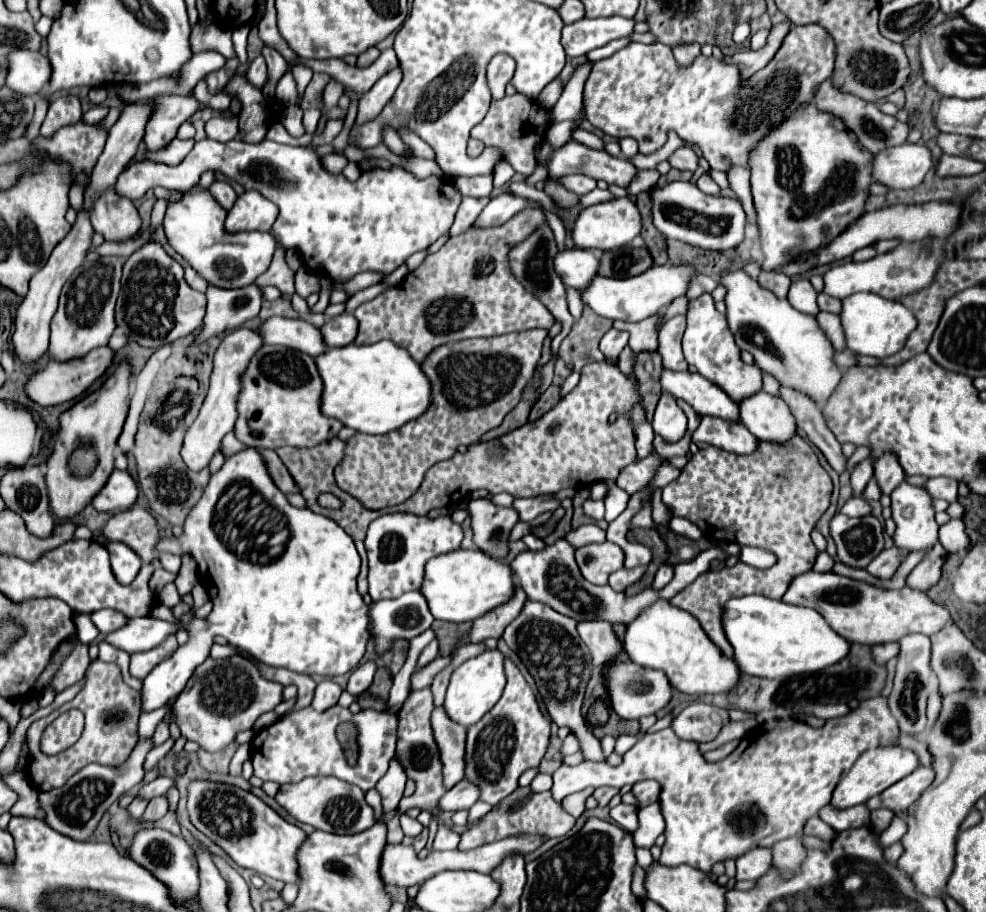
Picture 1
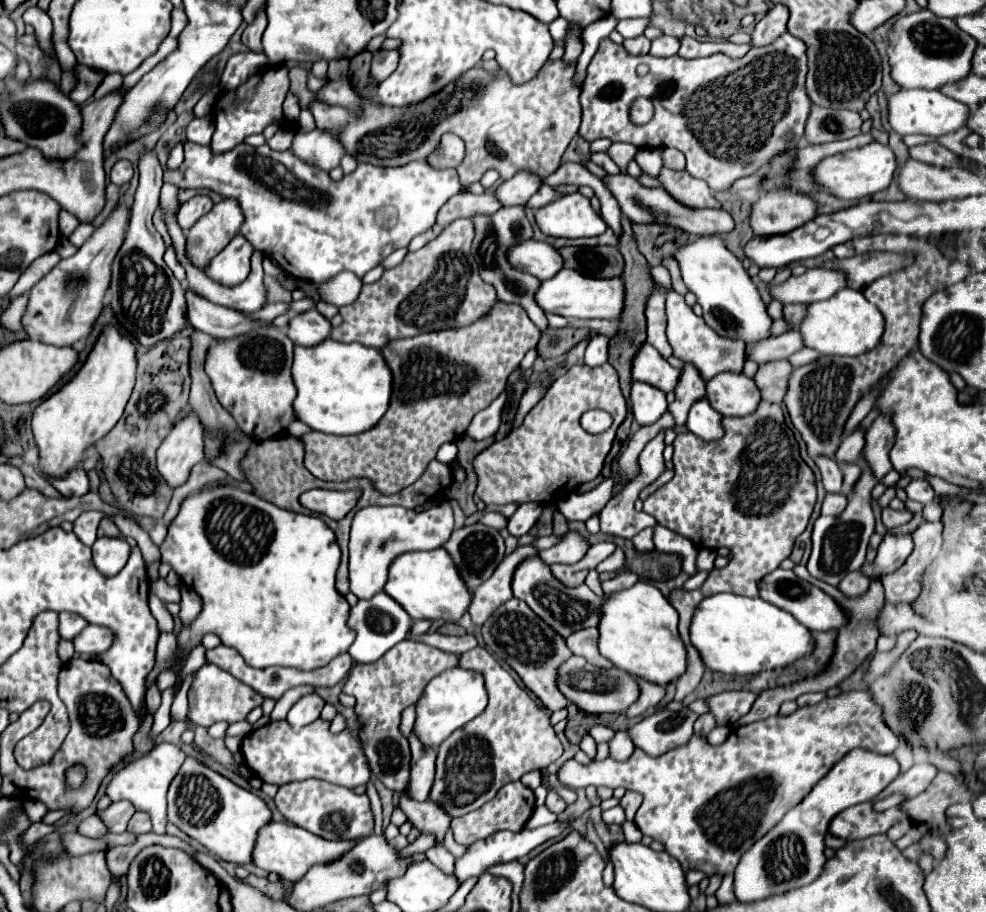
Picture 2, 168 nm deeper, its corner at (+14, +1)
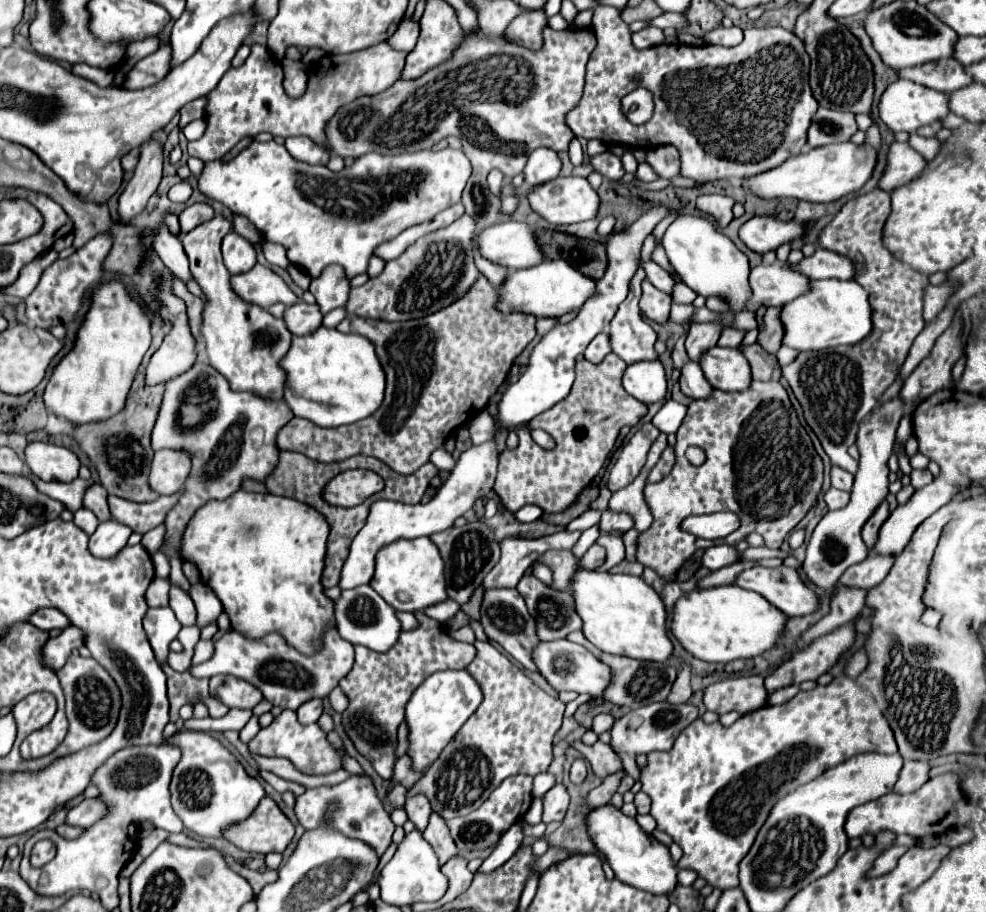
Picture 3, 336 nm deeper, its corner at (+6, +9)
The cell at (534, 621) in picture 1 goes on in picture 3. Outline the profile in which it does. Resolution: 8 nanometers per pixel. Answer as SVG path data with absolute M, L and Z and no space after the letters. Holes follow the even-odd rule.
M494 588L494 590L486 590L484 594L484 602L482 602L482 626L484 632L490 640L498 642L512 658L516 658L524 668L538 672L534 660L532 660L532 652L538 646L538 634L536 634L536 624L534 618L530 616L526 602L522 600L522 594L516 588Z

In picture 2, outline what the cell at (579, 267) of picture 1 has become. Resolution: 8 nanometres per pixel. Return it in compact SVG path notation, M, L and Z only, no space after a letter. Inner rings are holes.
M524 240L506 250L506 258L512 268L530 272L538 280L548 280L562 268L562 258L558 250L540 240Z

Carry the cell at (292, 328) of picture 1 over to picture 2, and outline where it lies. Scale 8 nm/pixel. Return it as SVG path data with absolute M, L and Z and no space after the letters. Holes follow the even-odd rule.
M186 288L186 314L194 328L210 334L212 338L234 338L238 334L248 332L250 328L260 326L258 322L248 320L246 314L238 314L236 310L212 304L188 288Z

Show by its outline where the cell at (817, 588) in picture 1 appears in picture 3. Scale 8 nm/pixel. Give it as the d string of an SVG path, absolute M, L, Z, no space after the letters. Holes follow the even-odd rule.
M754 566L738 576L736 586L762 594L788 616L804 616L820 608L820 598L816 598L814 586L806 584L806 580L788 566Z

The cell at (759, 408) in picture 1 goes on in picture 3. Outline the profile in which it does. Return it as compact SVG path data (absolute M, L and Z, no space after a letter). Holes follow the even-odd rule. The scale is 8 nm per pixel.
M714 346L704 352L700 362L706 380L724 392L744 392L752 384L750 364L746 364L746 356L740 350Z

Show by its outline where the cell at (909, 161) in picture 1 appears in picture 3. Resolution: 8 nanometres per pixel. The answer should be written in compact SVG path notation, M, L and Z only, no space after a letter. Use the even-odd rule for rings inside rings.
M828 144L822 148L810 148L804 154L788 158L782 166L772 168L764 174L752 176L742 182L742 188L752 190L760 198L800 198L808 202L832 202L850 192L860 190L874 174L878 162L878 150L870 144Z

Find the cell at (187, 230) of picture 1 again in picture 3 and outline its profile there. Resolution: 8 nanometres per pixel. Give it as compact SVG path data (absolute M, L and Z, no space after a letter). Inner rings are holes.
M236 232L226 234L226 242L222 244L222 256L230 274L248 272L256 264L254 246Z

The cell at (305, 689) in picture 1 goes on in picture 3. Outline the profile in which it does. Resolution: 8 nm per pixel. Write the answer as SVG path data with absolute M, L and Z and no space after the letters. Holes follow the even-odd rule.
M230 630L220 636L216 650L210 660L192 666L190 672L196 678L210 678L216 674L232 674L254 684L266 700L280 708L296 710L300 704L312 698L326 698L338 682L354 666L354 646L338 636L336 630L328 632L324 638L324 650L306 658L292 646L288 646L278 634L268 634L262 640L248 640L246 636Z

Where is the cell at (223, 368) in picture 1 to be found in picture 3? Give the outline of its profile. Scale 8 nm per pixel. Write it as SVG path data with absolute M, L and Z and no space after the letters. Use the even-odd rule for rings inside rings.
M162 448L154 454L150 468L150 486L158 494L174 494L182 490L190 474L190 454L182 450Z

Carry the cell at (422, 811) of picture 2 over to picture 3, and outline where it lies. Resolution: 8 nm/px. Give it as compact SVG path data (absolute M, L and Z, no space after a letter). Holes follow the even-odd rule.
M436 812L430 814L428 826L426 826L426 830L422 832L422 836L424 836L424 840L430 842L430 846L432 846L434 852L438 854L440 864L448 862L448 860L458 852L458 850L456 850L456 844L454 844L454 840L452 840L452 836L450 836L448 824L446 824Z

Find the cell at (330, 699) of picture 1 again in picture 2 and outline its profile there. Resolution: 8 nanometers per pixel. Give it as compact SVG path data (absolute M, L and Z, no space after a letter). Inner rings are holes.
M312 692L312 694L302 696L302 698L290 708L286 720L288 720L294 728L302 728L302 726L306 726L306 724L318 720L322 708L324 708L324 700L322 700L316 692Z

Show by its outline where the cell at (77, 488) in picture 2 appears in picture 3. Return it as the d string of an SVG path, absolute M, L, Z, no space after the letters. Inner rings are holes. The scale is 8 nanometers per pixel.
M30 442L24 454L30 472L42 480L72 482L78 478L80 460L68 448L46 442Z

